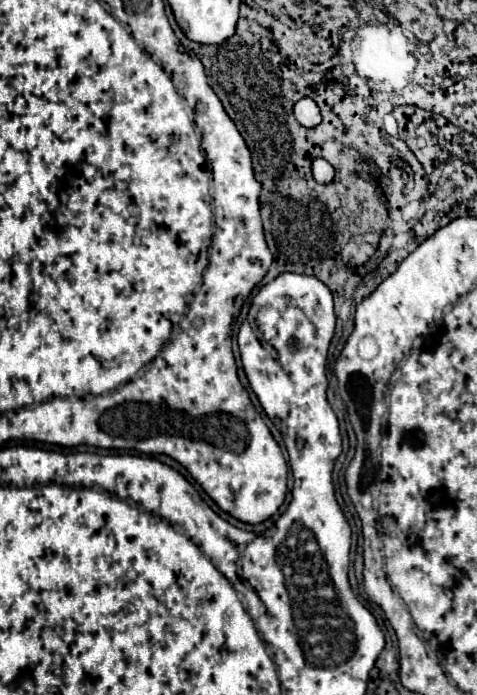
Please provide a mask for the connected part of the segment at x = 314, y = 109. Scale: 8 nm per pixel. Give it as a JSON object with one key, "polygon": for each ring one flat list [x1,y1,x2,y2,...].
{"polygon":[[300,99,295,103,294,116,306,128,315,127,322,121,320,109,312,99]]}

